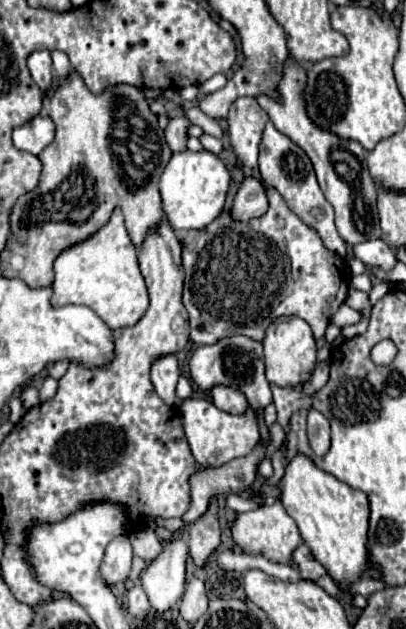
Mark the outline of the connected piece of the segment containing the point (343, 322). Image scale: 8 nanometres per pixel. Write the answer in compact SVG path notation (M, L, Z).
M341 305L339 307L339 311L333 315L333 319L331 319L331 323L333 325L337 325L339 329L343 329L343 327L347 327L347 325L355 325L355 323L359 323L361 321L361 313L359 311L355 311L355 309L351 309L349 305Z

